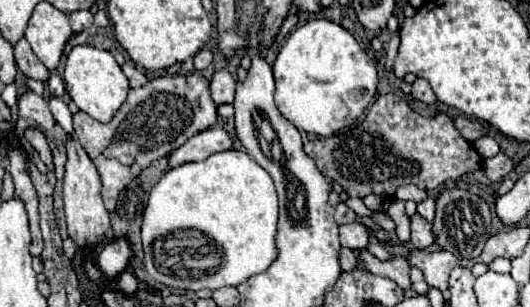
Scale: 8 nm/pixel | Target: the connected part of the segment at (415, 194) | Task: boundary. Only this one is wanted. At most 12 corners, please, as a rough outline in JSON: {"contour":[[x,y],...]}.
{"contour":[[404,185],[396,191],[400,201],[420,203],[428,197],[416,185]]}

